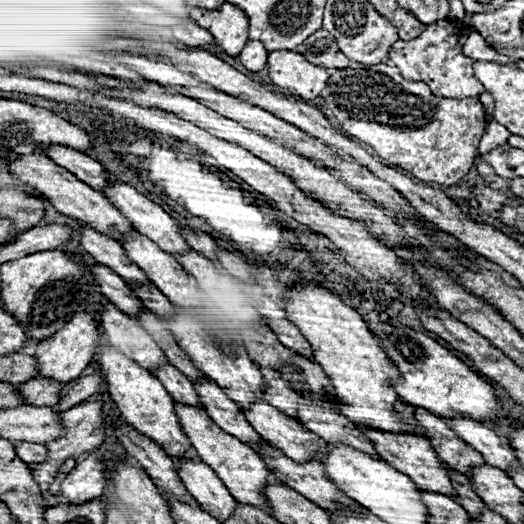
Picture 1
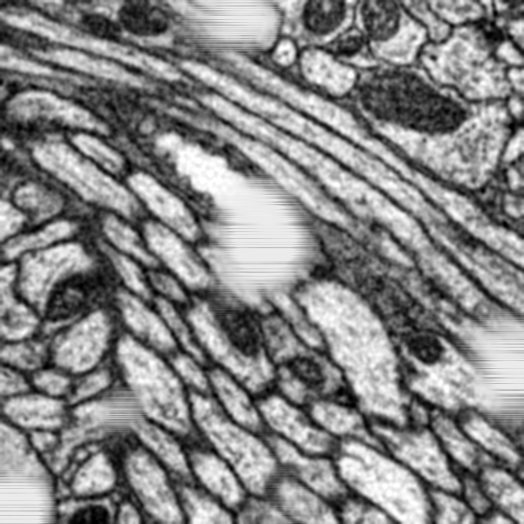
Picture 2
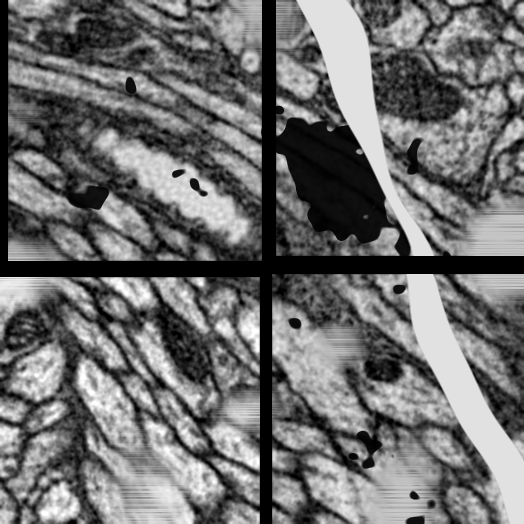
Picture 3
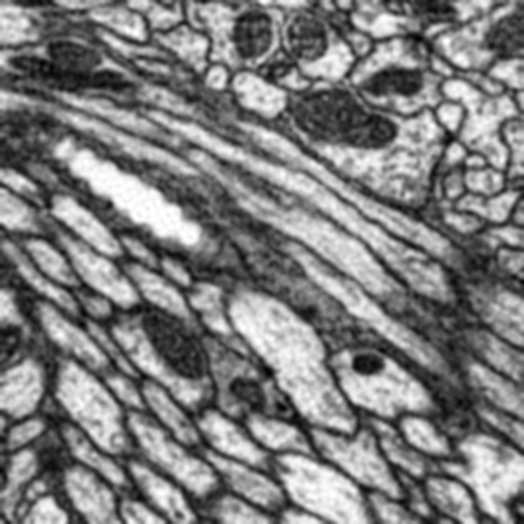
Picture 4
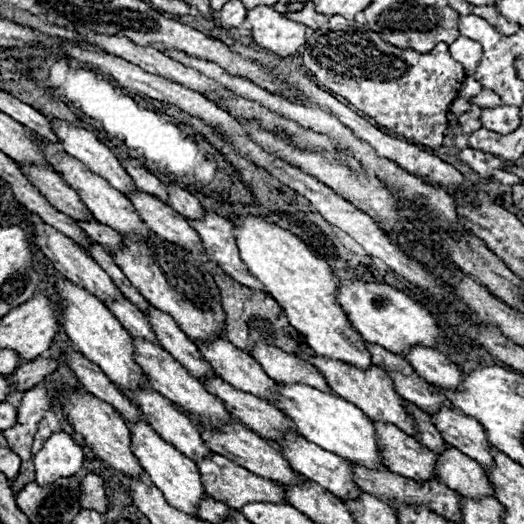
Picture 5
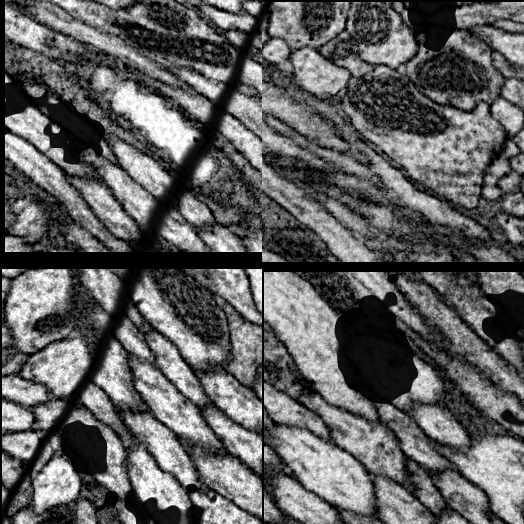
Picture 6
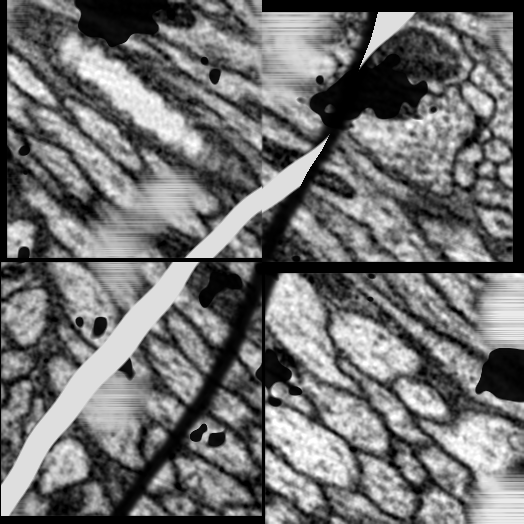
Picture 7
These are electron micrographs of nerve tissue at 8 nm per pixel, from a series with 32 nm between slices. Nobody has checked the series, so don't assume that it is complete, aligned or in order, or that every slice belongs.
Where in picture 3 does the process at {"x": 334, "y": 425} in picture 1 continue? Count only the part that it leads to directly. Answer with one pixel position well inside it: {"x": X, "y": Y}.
{"x": 296, "y": 437}

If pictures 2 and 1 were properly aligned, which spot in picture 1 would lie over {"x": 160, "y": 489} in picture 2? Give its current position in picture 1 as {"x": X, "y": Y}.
{"x": 146, "y": 496}

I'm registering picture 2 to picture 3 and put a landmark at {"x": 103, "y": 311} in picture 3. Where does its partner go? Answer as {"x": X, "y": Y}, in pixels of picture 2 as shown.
{"x": 147, "y": 283}

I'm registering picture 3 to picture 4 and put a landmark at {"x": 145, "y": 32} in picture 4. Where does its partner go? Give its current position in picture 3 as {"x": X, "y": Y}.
{"x": 187, "y": 9}

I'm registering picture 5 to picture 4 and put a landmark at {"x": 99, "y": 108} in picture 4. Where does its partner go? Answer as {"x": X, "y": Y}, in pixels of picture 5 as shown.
{"x": 115, "y": 44}

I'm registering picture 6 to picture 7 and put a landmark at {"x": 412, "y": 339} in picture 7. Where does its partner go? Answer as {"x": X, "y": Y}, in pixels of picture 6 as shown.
{"x": 425, "y": 359}

